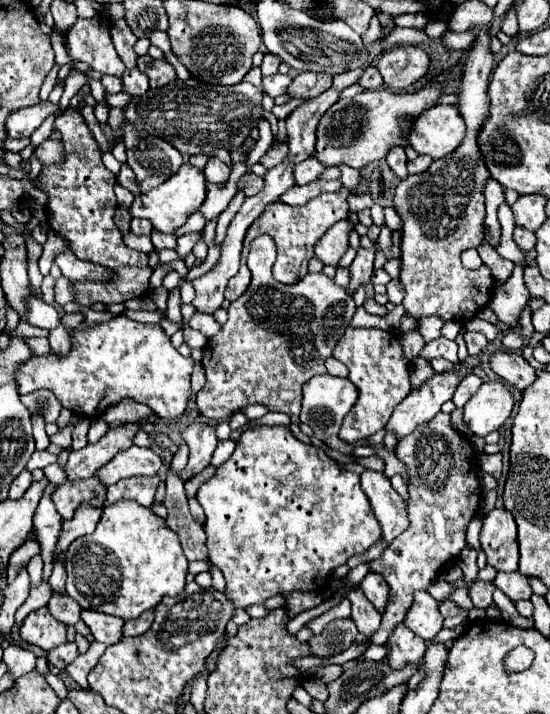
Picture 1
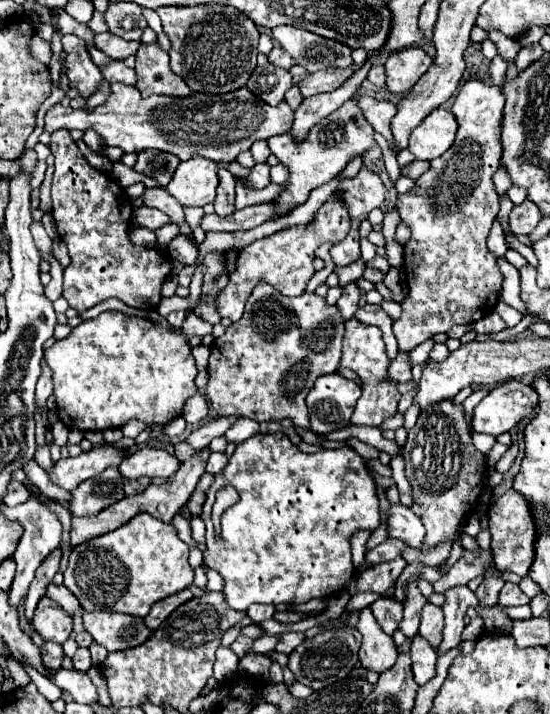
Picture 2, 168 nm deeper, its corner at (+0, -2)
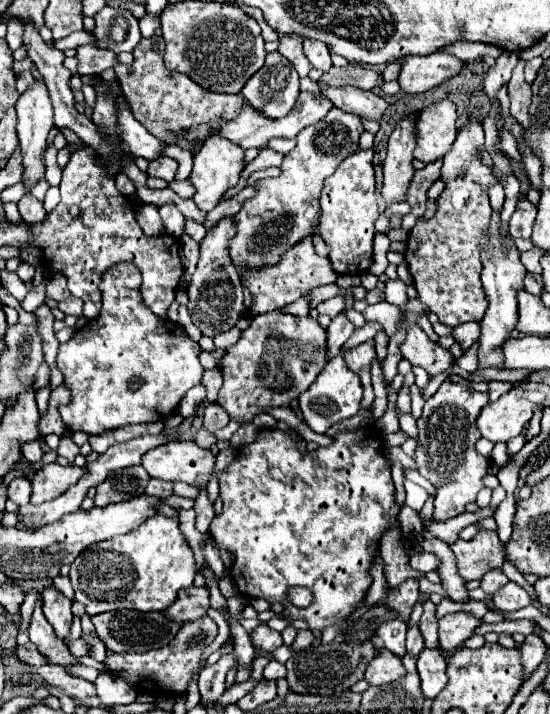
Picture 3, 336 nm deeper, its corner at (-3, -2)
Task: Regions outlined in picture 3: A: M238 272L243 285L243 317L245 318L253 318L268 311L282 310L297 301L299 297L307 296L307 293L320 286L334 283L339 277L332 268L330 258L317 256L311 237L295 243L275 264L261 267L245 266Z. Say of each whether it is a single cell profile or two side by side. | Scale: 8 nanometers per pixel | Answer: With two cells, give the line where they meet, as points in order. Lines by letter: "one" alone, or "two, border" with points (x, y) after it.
A: one

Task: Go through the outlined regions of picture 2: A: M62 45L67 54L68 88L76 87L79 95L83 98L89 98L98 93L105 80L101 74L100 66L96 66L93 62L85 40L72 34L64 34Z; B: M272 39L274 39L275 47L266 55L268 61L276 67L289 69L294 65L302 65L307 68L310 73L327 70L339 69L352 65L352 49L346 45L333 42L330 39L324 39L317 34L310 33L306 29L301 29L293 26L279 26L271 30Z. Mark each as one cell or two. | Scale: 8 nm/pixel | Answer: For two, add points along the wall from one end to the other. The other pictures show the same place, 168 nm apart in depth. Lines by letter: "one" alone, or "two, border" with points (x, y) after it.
A: one
B: two, border (275, 43), (282, 46), (297, 63)

